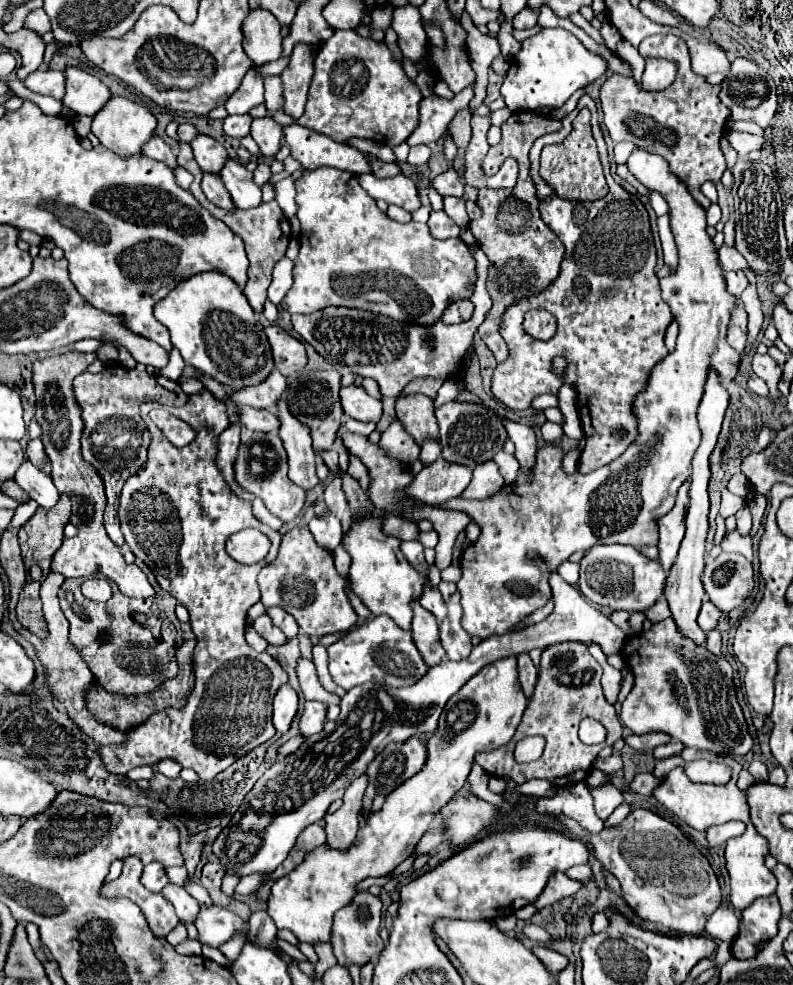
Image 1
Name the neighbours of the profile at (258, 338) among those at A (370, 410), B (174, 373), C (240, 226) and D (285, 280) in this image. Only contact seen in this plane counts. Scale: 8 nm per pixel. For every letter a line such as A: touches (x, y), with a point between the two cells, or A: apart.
A: apart
B: touches (180, 354)
C: touches (248, 301)
D: apart

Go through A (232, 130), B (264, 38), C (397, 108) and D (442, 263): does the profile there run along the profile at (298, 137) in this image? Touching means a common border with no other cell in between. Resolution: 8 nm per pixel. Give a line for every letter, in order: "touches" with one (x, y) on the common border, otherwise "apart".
A: apart
B: apart
C: touches (319, 132)
D: touches (332, 168)

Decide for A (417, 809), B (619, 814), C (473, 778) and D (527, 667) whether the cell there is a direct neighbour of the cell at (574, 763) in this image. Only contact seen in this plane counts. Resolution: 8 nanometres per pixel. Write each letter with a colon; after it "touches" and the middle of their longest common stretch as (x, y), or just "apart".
A: touches (510, 737)
B: apart
C: touches (482, 768)
D: touches (534, 686)

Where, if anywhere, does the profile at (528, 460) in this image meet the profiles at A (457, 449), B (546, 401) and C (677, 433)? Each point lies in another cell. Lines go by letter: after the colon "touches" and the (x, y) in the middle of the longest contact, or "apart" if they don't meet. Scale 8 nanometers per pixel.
A: touches (505, 429)
B: apart
C: touches (533, 466)

